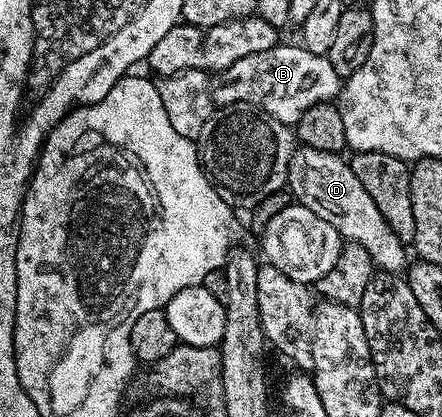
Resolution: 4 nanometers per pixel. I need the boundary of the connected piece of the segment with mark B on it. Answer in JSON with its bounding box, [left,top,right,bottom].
[209,43,343,125]

